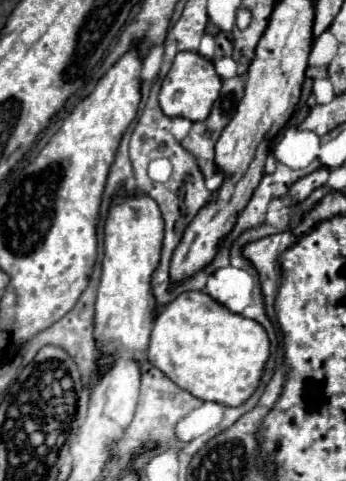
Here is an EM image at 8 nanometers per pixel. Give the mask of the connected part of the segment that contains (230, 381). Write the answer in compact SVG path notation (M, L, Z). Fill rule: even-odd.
M189 290L157 314L147 360L159 366L177 386L205 402L241 406L263 378L269 344L269 336L259 322L227 310L203 292Z

